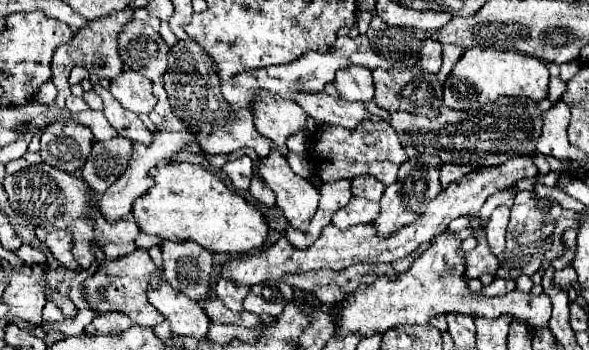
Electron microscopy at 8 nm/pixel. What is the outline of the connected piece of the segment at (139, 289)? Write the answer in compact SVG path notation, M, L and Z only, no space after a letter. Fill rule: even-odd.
M136 249L134 253L130 253L126 257L120 257L120 259L114 259L114 261L106 261L102 267L98 267L94 277L90 277L84 283L84 289L86 289L86 301L88 301L88 305L92 309L96 309L100 313L122 311L122 313L128 313L130 319L136 325L154 327L162 323L165 317L148 302L146 293L150 289L156 289L162 283L164 283L164 279L160 277L158 267L150 259L148 251L146 249ZM102 287L104 287L104 295L98 295L98 289L102 289Z

